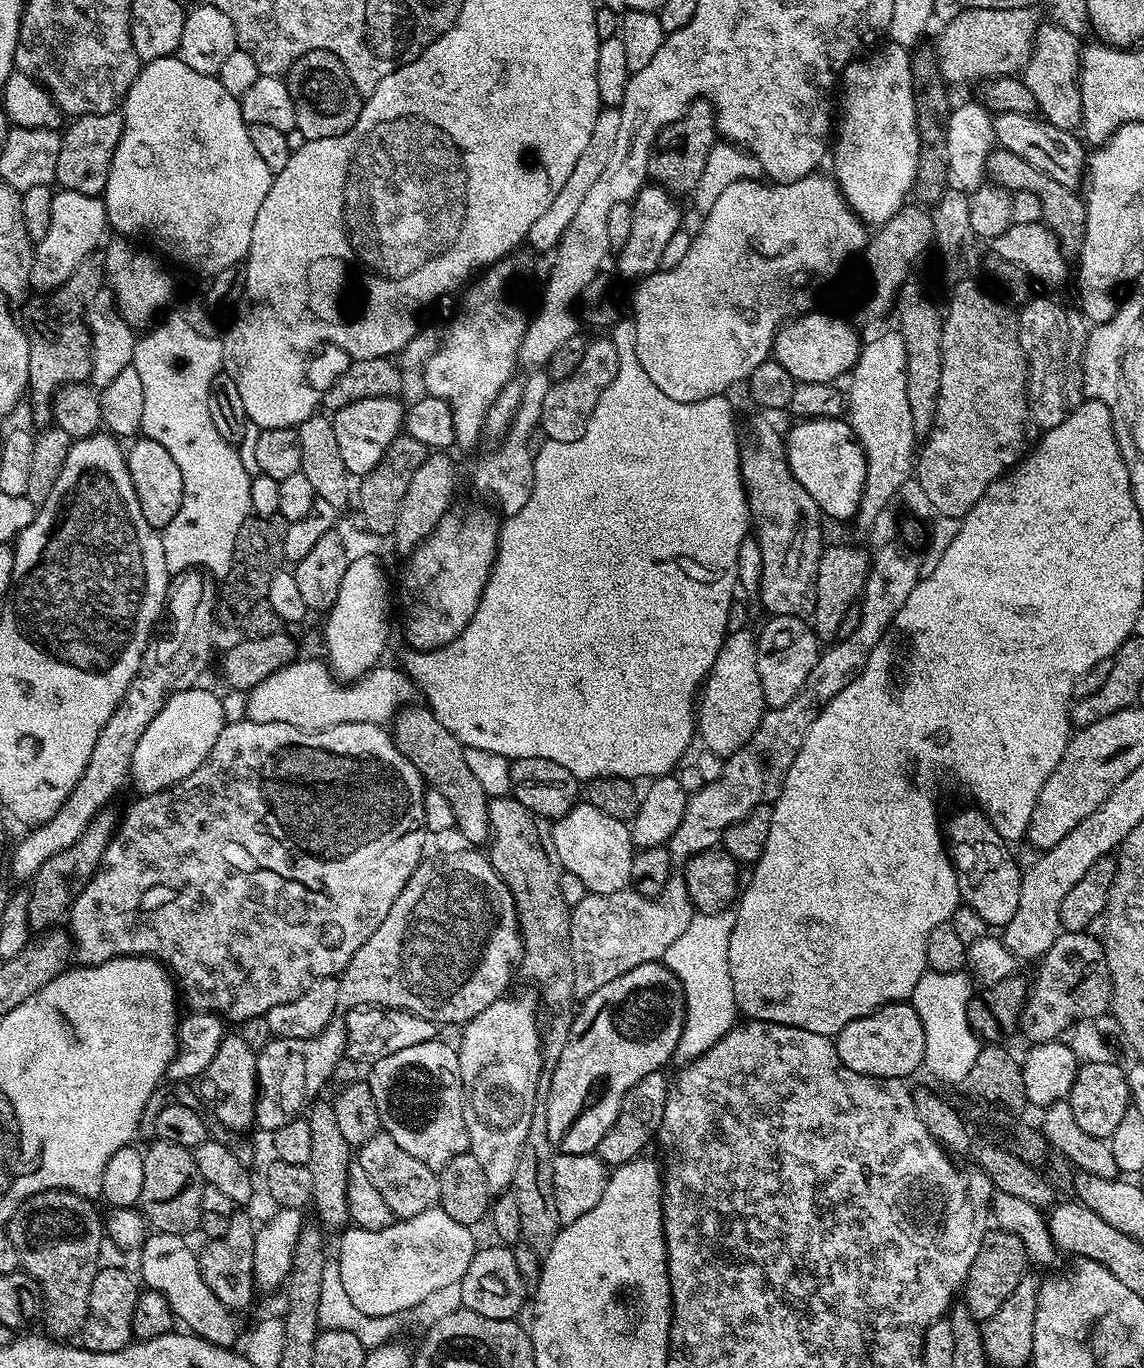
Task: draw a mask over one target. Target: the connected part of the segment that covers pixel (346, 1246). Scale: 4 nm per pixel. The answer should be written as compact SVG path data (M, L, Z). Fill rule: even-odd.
M439 1206L427 1208L422 1214L416 1214L409 1220L393 1221L390 1227L380 1231L362 1230L355 1226L345 1229L341 1235L336 1263L339 1266L339 1277L346 1296L362 1314L371 1317L395 1316L404 1313L430 1296L459 1285L461 1278L478 1247L473 1229L469 1225L454 1222Z

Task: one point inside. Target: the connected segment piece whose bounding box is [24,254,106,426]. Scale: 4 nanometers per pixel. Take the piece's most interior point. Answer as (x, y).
(60, 346)

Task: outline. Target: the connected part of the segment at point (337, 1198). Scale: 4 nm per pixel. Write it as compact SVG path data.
M315 1101L308 1112L308 1125L313 1145L310 1148L308 1169L313 1179L312 1208L316 1210L317 1221L325 1228L343 1229L349 1223L349 1207L346 1206L346 1186L349 1185L349 1166L352 1163L352 1146L339 1130L331 1101Z

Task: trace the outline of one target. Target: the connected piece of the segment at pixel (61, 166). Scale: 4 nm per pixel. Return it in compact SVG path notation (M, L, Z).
M119 111L107 112L106 114L86 114L85 116L75 117L69 124L72 125L68 129L66 129L67 127L63 129L60 138L55 183L60 184L59 187L66 192L100 196L110 178L110 166L114 158L114 150L124 133L124 117Z

